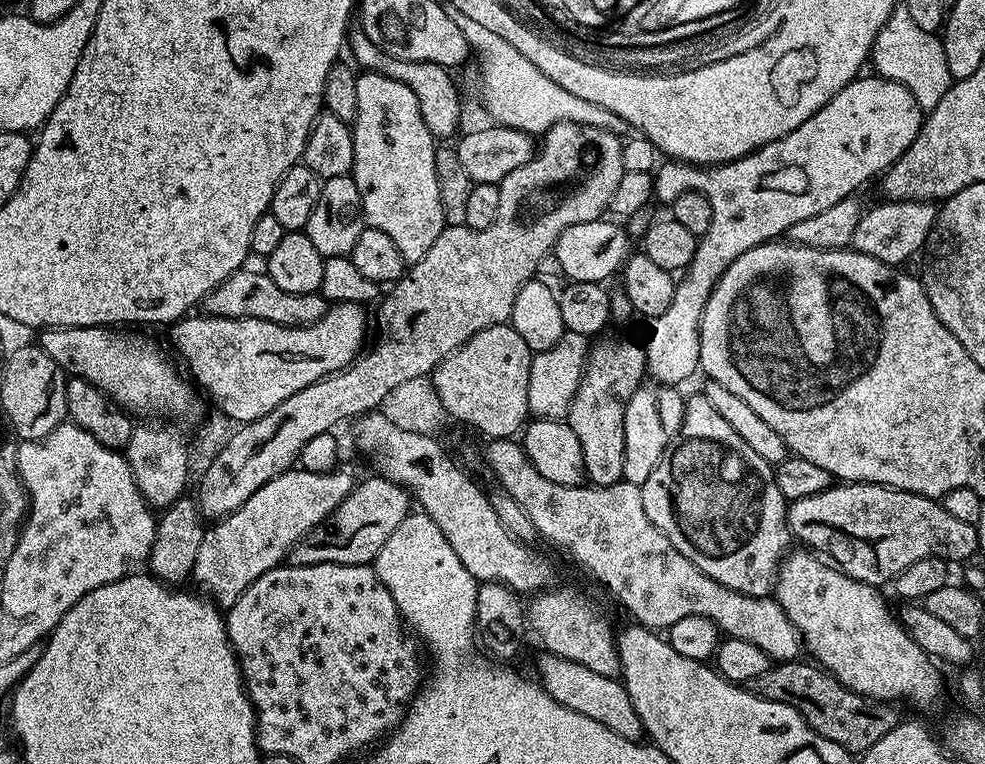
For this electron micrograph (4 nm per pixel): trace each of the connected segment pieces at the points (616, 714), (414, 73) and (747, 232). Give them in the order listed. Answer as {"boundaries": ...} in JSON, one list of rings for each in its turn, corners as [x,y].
{"boundaries":[[[[540,650],[537,654],[534,676],[546,694],[554,698],[554,702],[570,710],[578,710],[578,714],[586,714],[586,718],[594,718],[594,722],[602,722],[602,726],[614,730],[614,734],[635,741],[645,735],[644,723],[638,716],[638,710],[634,710],[634,702],[630,702],[630,694],[619,679],[594,674],[590,666],[570,662],[570,658],[562,658],[547,650]]],[[[363,30],[355,31],[349,31],[346,36],[347,47],[349,49],[352,47],[353,58],[351,59],[361,69],[389,76],[408,86],[414,92],[414,98],[418,98],[418,110],[422,110],[422,118],[433,137],[441,138],[440,136],[452,135],[455,137],[456,127],[460,124],[460,92],[456,89],[455,82],[452,81],[453,73],[447,68],[430,62],[403,60],[398,56],[392,56],[389,52],[385,52],[381,45],[370,42],[370,38]]],[[[879,74],[871,75],[851,80],[841,92],[830,98],[830,102],[826,102],[826,106],[822,106],[822,110],[806,118],[798,130],[786,134],[781,140],[770,142],[741,160],[731,160],[729,164],[712,166],[705,171],[708,173],[704,176],[702,191],[706,198],[710,198],[712,207],[710,230],[697,239],[694,258],[676,281],[670,310],[651,321],[652,341],[646,344],[646,372],[649,377],[652,375],[660,384],[680,384],[687,376],[698,372],[700,319],[722,274],[743,252],[775,241],[779,237],[776,235],[787,233],[794,222],[814,218],[814,214],[822,214],[822,210],[830,210],[830,206],[849,199],[859,184],[866,183],[871,176],[879,177],[887,172],[888,167],[914,142],[922,123],[920,103],[898,81],[888,80]]]]}

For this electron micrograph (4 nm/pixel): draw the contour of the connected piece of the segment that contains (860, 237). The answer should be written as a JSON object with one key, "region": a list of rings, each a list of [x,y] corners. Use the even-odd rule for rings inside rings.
{"region":[[[890,200],[887,202],[880,202],[877,208],[872,208],[861,215],[858,226],[852,234],[850,241],[851,247],[857,252],[874,258],[875,260],[881,260],[883,264],[891,264],[893,266],[903,265],[903,260],[908,260],[916,251],[921,251],[921,248],[925,245],[928,233],[935,223],[935,218],[938,208],[935,203],[932,202],[917,202],[914,200]]]}

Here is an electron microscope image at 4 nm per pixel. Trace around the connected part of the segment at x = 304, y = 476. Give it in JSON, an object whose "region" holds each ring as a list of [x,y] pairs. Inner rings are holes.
{"region":[[[297,467],[270,478],[266,486],[246,498],[241,508],[215,521],[205,531],[198,558],[194,558],[191,583],[196,583],[217,609],[232,608],[255,580],[277,567],[292,545],[305,532],[316,528],[352,491],[354,480],[344,472],[338,473],[308,472]]]}

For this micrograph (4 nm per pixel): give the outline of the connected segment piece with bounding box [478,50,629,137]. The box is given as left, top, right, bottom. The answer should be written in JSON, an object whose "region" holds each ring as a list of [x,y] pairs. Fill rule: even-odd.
{"region":[[[518,50],[512,52],[512,72],[478,72],[480,82],[480,100],[484,108],[493,116],[497,125],[516,128],[529,134],[543,134],[556,124],[578,124],[586,128],[597,128],[613,132],[623,137],[629,126],[622,118],[607,112],[602,106],[594,106],[594,102],[586,102],[582,98],[574,98],[558,82],[550,82],[538,66],[533,66],[527,58],[522,58]]]}

